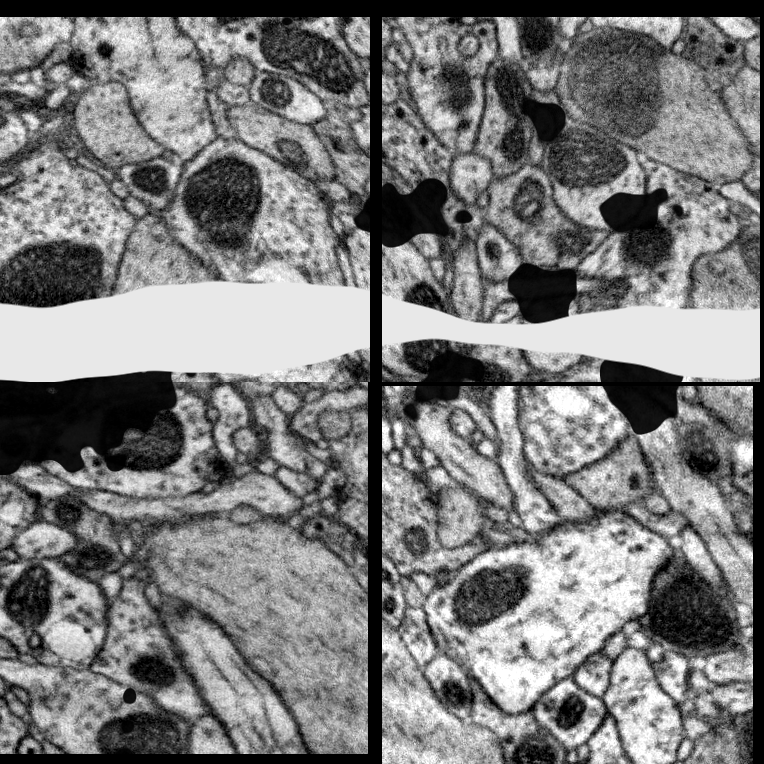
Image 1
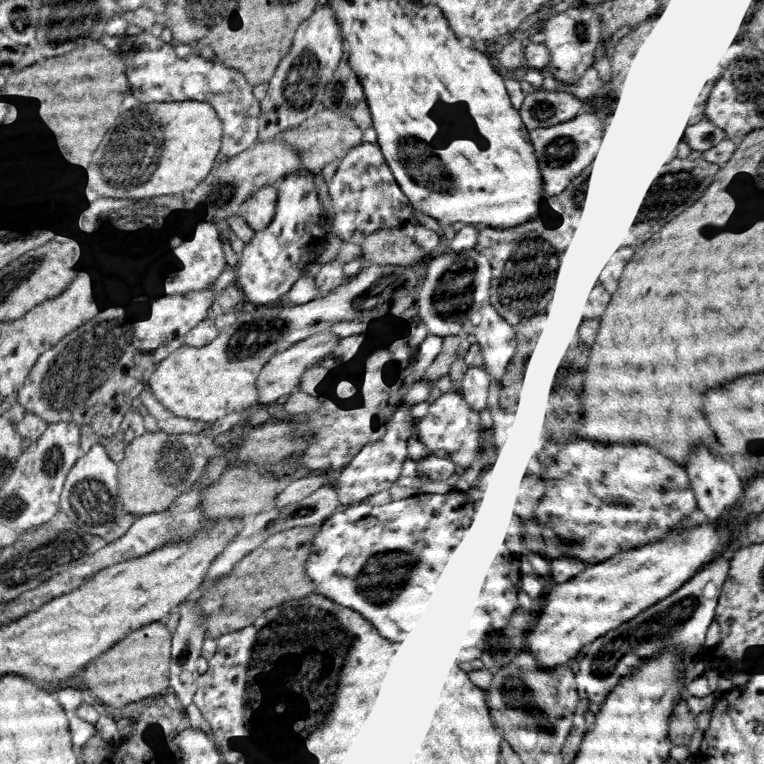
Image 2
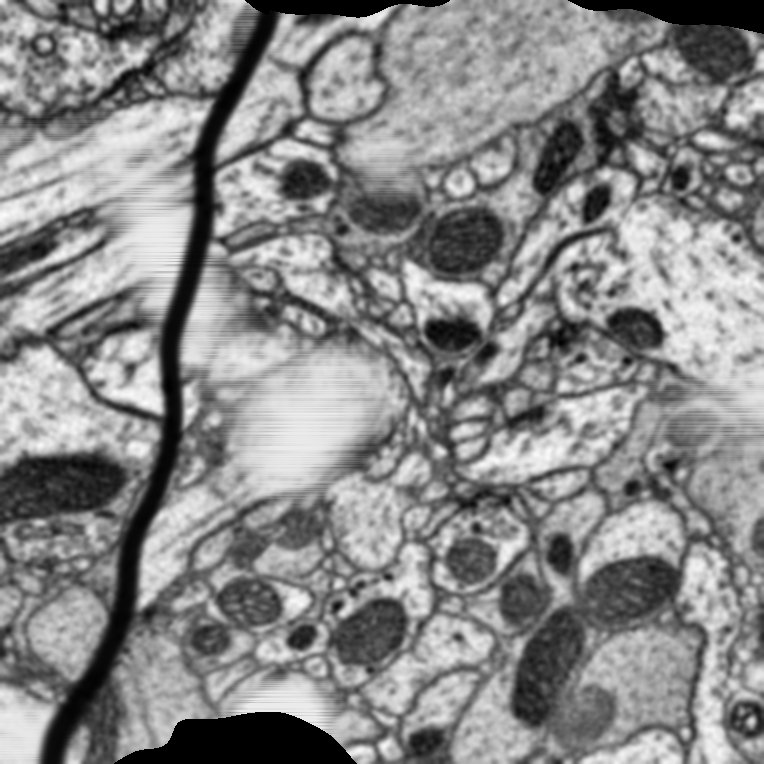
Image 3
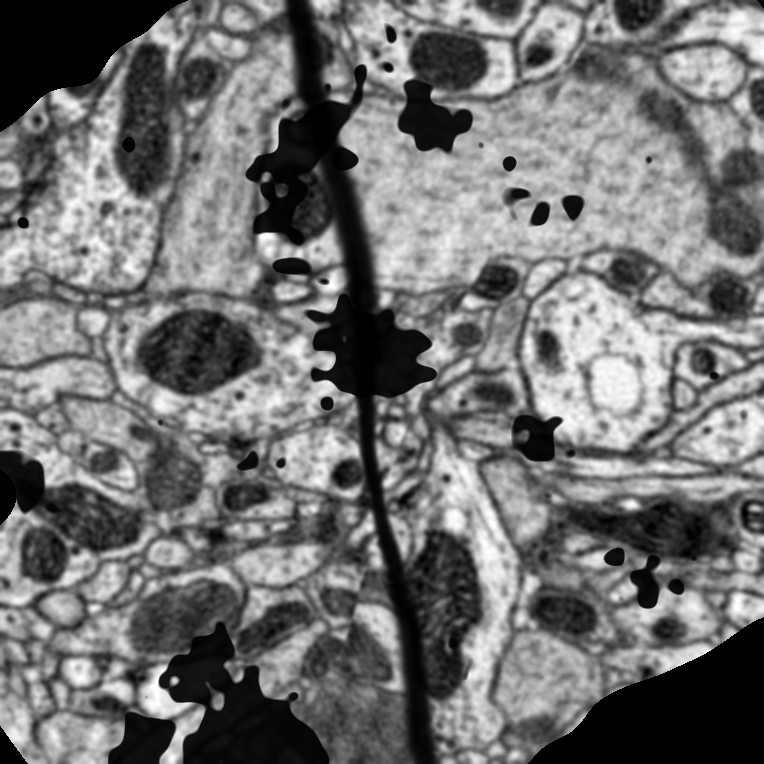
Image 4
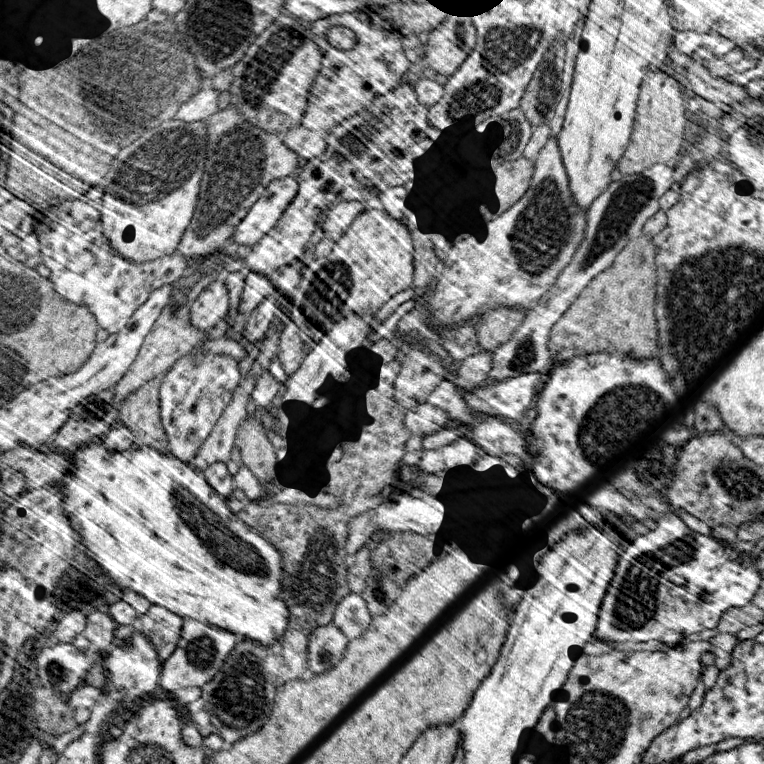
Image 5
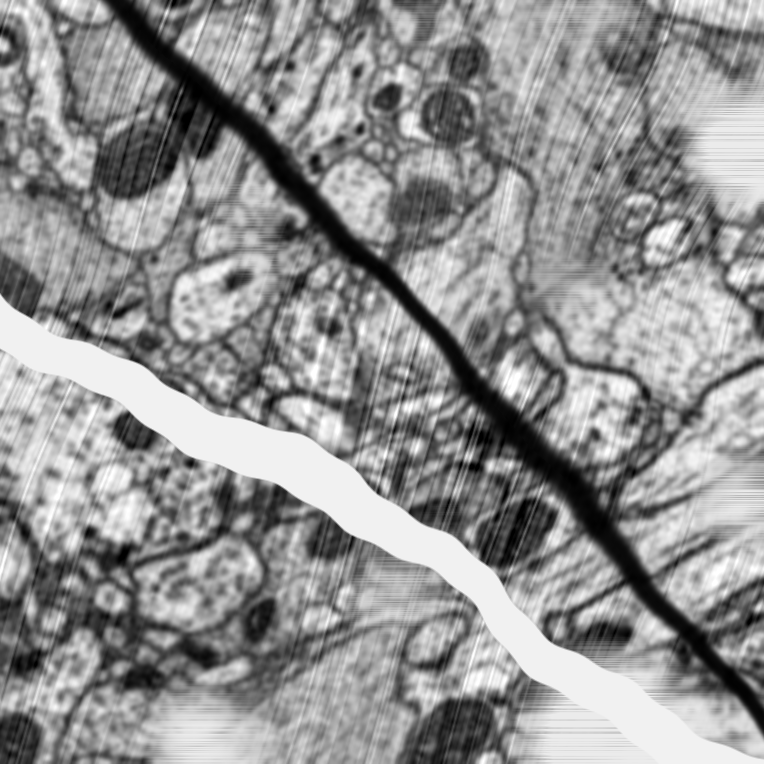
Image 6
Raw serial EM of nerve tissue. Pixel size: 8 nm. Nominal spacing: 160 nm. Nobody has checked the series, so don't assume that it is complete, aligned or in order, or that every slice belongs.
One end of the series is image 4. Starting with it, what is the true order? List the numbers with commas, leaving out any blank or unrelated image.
4, 1, 5, 2, 3, 6

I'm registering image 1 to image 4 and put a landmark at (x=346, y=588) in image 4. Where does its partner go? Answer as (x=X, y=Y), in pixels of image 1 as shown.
(x=521, y=230)

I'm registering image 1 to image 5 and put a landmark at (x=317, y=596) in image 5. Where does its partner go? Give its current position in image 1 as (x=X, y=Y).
(x=447, y=623)

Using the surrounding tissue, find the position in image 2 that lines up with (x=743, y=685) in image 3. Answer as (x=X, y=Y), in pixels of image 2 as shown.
(x=56, y=28)

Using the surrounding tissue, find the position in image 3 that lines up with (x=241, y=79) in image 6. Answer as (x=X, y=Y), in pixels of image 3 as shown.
(x=483, y=681)

